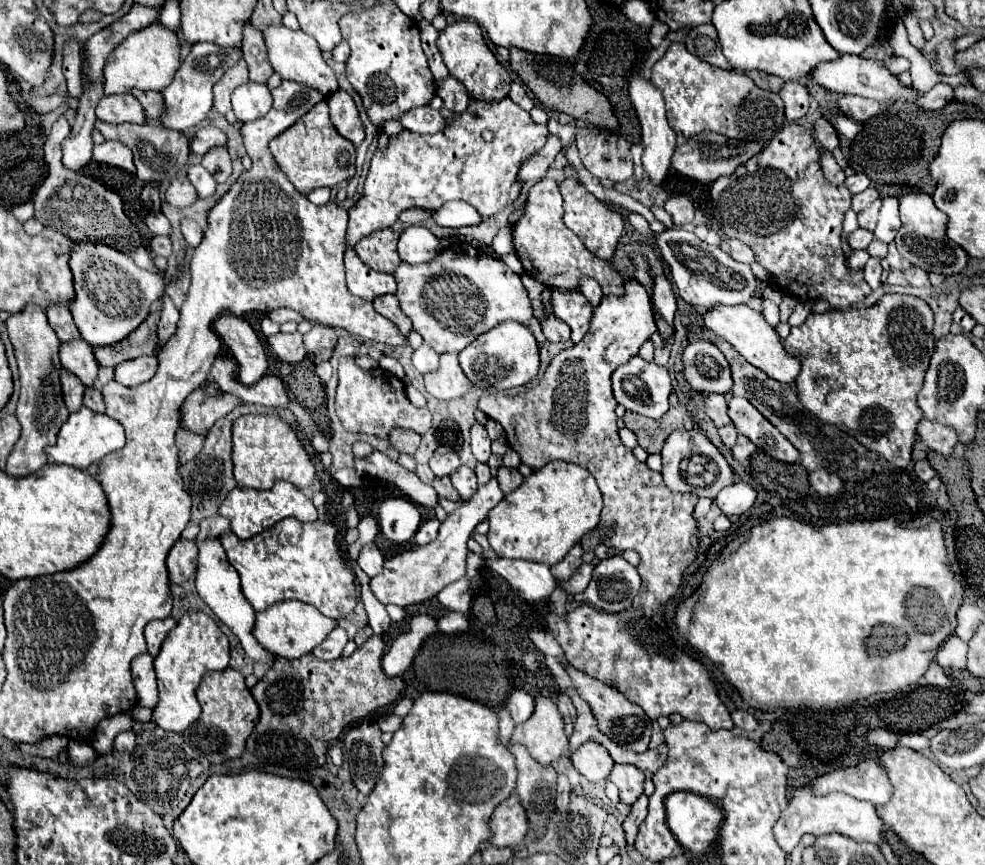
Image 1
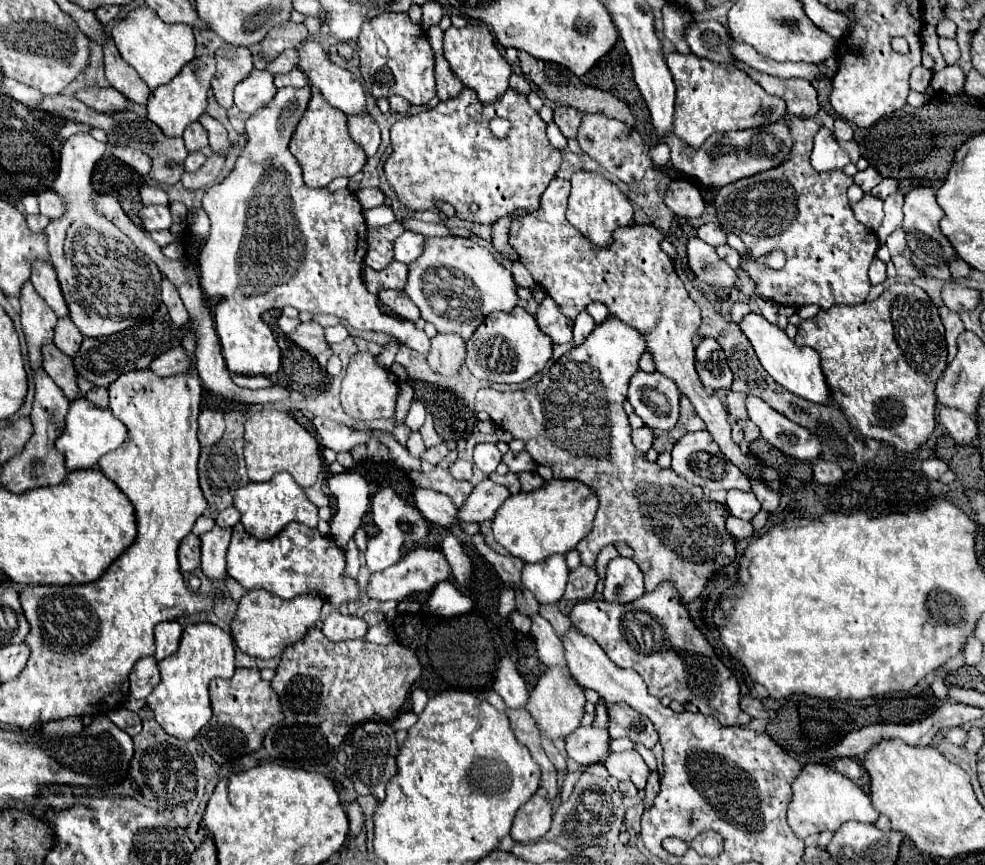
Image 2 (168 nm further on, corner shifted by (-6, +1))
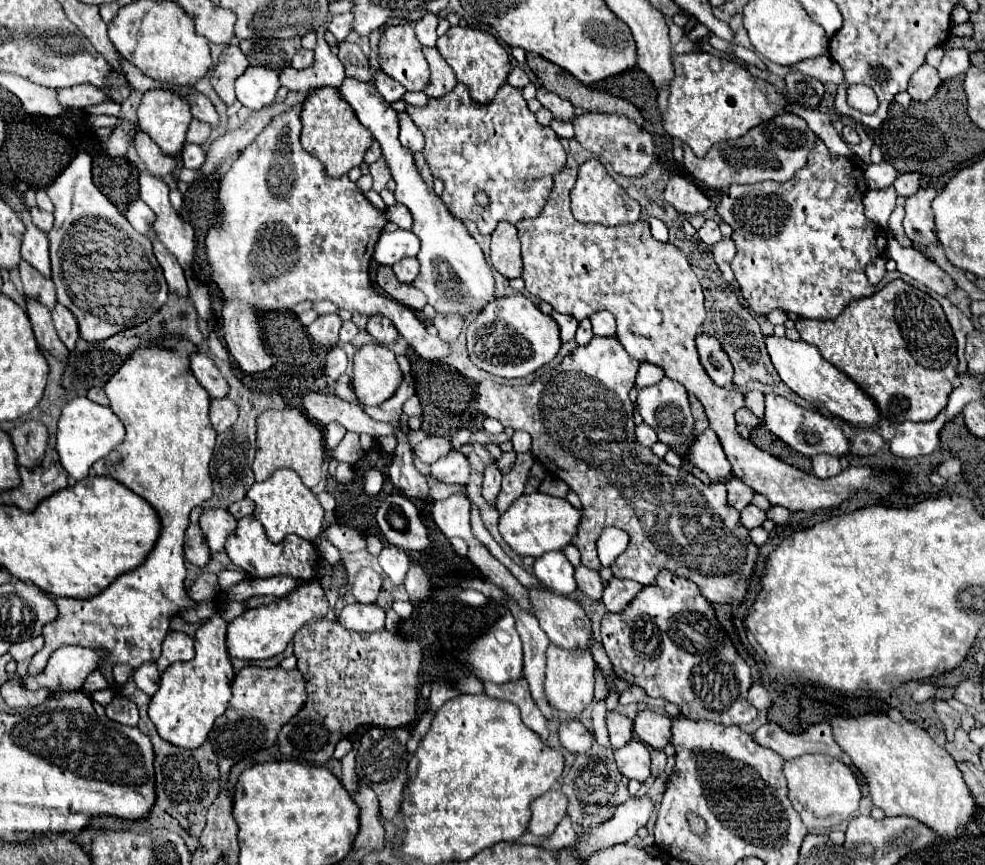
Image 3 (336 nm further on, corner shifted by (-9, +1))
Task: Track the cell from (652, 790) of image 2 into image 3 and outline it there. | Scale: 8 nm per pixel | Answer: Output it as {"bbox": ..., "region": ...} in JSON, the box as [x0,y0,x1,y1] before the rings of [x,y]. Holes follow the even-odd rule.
{"bbox":[651,749,667,777],"region":[[[651,749],[651,775],[659,777],[665,771],[665,765],[667,765],[667,755],[663,751]]]}

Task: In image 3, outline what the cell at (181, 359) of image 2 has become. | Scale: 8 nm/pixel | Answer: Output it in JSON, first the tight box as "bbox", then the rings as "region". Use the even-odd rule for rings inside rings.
{"bbox":[189,353,229,397],"region":[[[193,353],[193,355],[189,355],[189,359],[191,359],[189,367],[191,367],[193,375],[197,377],[199,385],[201,385],[211,397],[225,397],[229,385],[227,385],[227,381],[223,379],[223,375],[219,373],[219,369],[215,367],[213,359],[209,359],[209,357],[203,355],[203,353]]]}

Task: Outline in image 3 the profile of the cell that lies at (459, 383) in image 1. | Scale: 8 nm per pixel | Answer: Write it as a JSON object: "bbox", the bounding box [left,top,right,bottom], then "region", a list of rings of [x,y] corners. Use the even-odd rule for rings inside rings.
{"bbox":[433,315,463,343],"region":[[[435,315],[433,319],[433,325],[437,327],[437,335],[441,341],[445,343],[455,343],[459,333],[461,333],[461,327],[463,327],[463,319],[461,317],[443,317],[443,315]]]}

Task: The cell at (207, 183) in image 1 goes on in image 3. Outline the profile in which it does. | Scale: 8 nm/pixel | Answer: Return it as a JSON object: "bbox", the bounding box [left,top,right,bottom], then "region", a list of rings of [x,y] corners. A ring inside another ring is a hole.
{"bbox":[181,143,205,169],"region":[[[185,143],[183,151],[181,151],[181,159],[183,159],[183,165],[187,169],[199,169],[205,161],[205,151],[201,149],[201,145],[189,145]]]}

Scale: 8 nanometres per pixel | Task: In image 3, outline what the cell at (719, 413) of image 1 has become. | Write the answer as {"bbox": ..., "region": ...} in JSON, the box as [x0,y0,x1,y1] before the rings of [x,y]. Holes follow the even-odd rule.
{"bbox":[745,391,763,419],"region":[[[749,391],[745,393],[745,407],[759,419],[763,419],[763,393],[761,391]]]}

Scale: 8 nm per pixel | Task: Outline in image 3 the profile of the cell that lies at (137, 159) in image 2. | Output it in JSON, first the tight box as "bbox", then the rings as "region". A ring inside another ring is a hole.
{"bbox":[135,133,175,177],"region":[[[139,133],[137,139],[135,139],[135,151],[139,155],[139,159],[143,161],[143,165],[147,167],[147,171],[151,175],[157,175],[157,177],[163,177],[163,175],[169,175],[171,169],[175,169],[175,159],[171,159],[169,155],[165,155],[157,143],[147,137],[145,133]]]}

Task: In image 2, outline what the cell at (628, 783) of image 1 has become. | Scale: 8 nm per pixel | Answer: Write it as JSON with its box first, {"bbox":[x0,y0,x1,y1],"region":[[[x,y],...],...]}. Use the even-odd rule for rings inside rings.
{"bbox":[604,751,648,791],"region":[[[622,751],[622,753],[610,753],[604,761],[608,773],[616,777],[618,781],[632,781],[640,791],[646,785],[648,779],[648,765],[640,757],[638,751]]]}

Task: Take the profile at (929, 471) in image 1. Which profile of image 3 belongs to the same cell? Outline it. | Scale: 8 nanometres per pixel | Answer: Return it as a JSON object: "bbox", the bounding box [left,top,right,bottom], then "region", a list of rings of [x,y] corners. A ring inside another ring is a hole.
{"bbox":[935,459,961,479],"region":[[[947,459],[947,461],[943,461],[943,463],[939,463],[937,467],[935,467],[935,471],[941,475],[941,477],[945,477],[945,479],[949,479],[951,475],[959,475],[961,473],[961,461],[959,459]]]}

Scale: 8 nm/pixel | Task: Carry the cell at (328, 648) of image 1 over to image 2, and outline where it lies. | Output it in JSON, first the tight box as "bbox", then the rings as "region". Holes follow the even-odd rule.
{"bbox":[322,611,368,641],"region":[[[332,611],[322,623],[322,631],[330,641],[364,639],[368,633],[368,623],[356,615],[342,615],[340,611]]]}

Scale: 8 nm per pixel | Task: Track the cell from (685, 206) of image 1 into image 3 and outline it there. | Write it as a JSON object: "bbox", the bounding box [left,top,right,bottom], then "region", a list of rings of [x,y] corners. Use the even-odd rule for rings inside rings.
{"bbox":[663,175,711,222],"region":[[[673,175],[669,179],[663,195],[665,195],[665,201],[671,203],[679,211],[681,222],[690,215],[705,213],[711,205],[709,199],[697,189],[697,185],[683,175]]]}

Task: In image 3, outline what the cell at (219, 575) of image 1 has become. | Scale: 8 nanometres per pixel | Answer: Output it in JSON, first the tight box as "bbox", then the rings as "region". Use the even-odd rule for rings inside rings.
{"bbox":[199,509,237,555],"region":[[[205,509],[199,519],[199,527],[207,539],[209,551],[215,555],[215,553],[223,551],[225,541],[235,531],[237,523],[227,513],[227,509]]]}

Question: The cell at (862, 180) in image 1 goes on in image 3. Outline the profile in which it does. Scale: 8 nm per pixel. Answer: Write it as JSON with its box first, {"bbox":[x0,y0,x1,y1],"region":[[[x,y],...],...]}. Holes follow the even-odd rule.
{"bbox":[863,161,897,189],"region":[[[883,161],[879,165],[867,165],[863,175],[869,189],[885,189],[893,183],[893,179],[897,177],[897,171],[887,161]]]}

